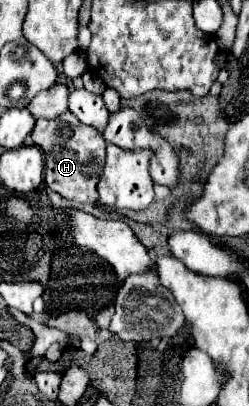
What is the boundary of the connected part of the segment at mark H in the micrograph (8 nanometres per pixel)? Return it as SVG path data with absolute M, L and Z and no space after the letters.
M69 112L55 120L37 120L31 132L35 146L43 150L45 158L45 184L75 204L97 202L97 180L105 164L105 140L97 128L79 122Z

